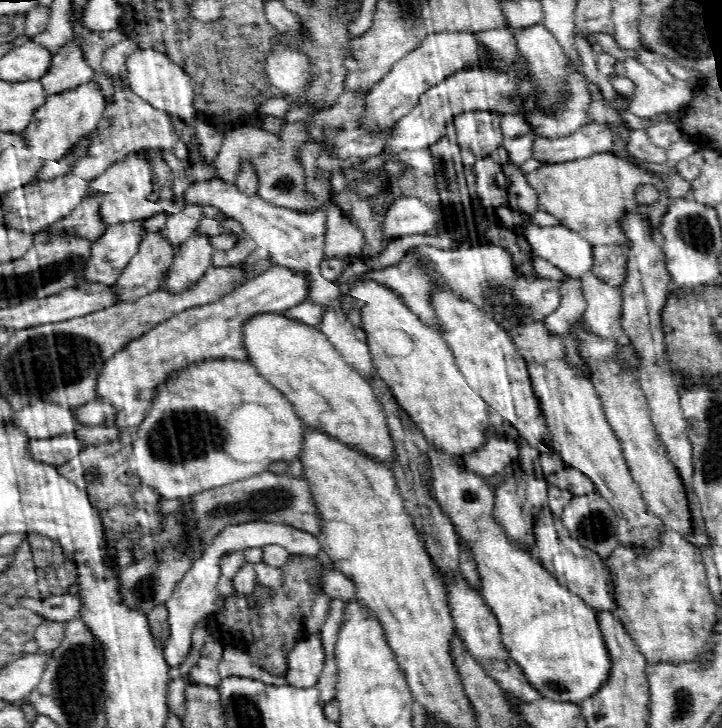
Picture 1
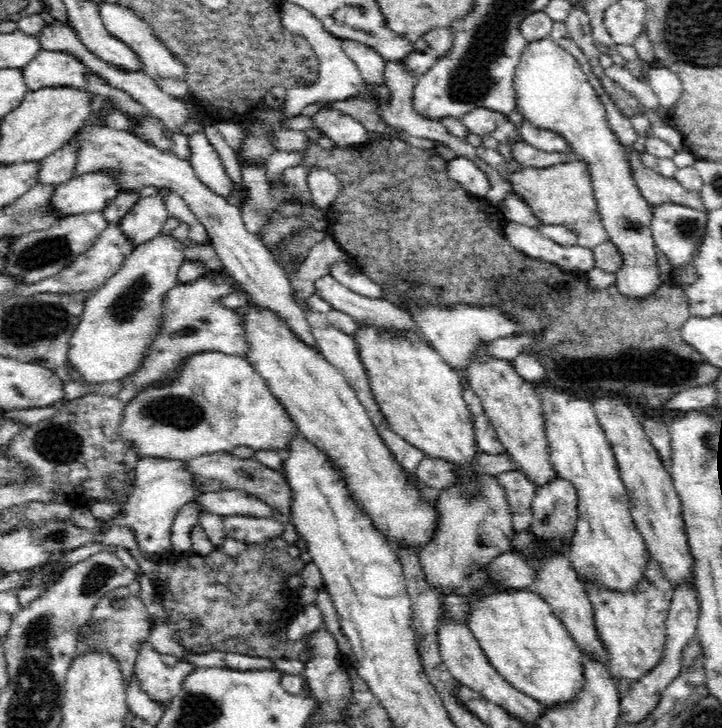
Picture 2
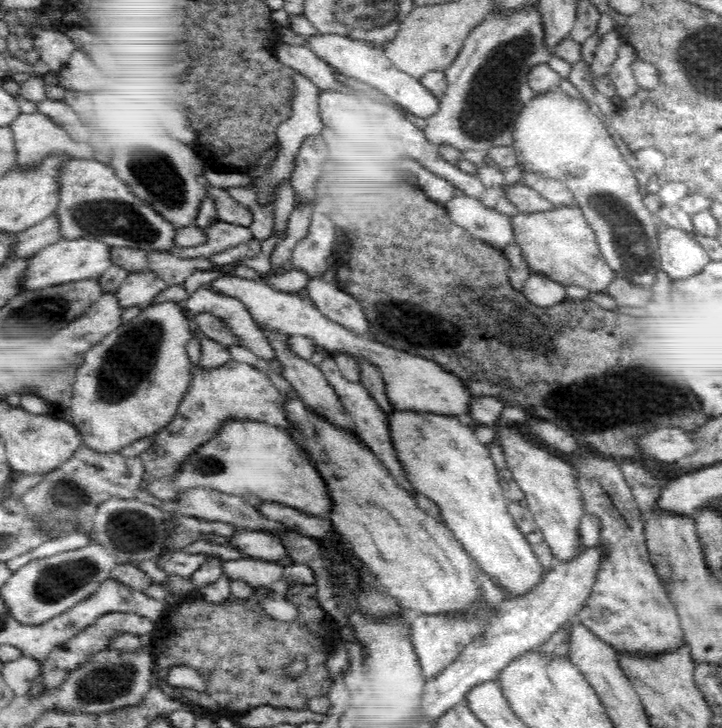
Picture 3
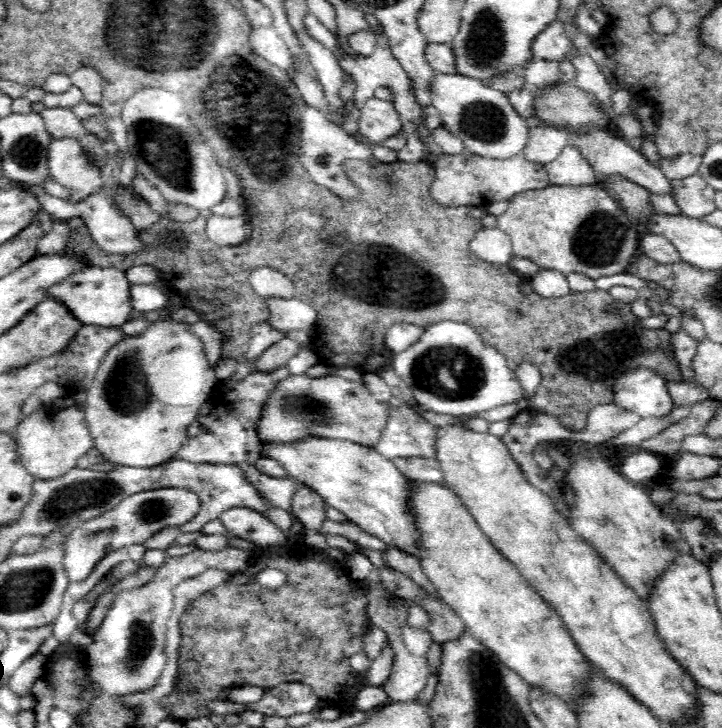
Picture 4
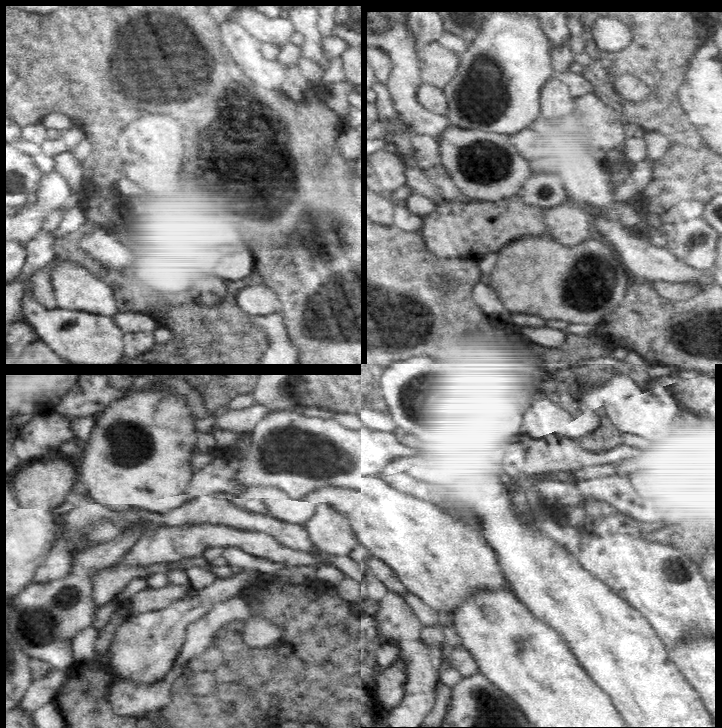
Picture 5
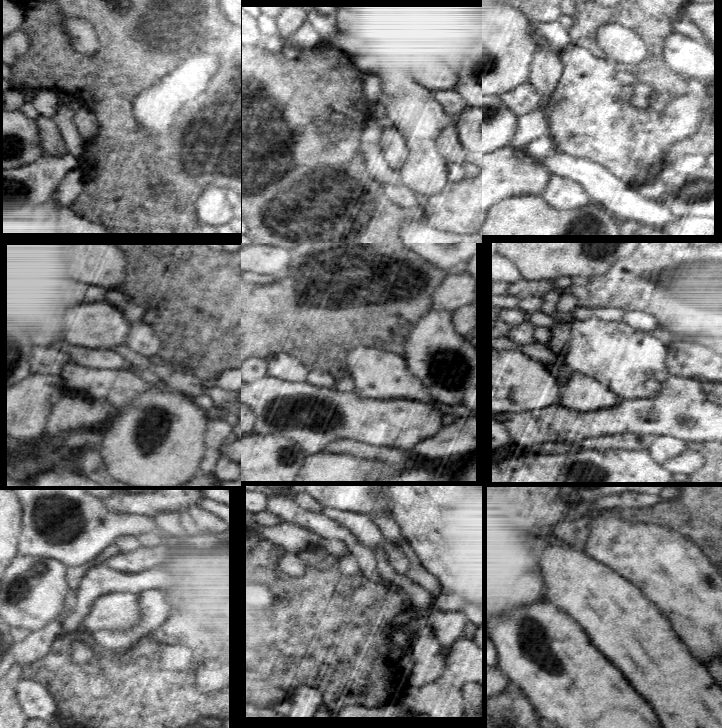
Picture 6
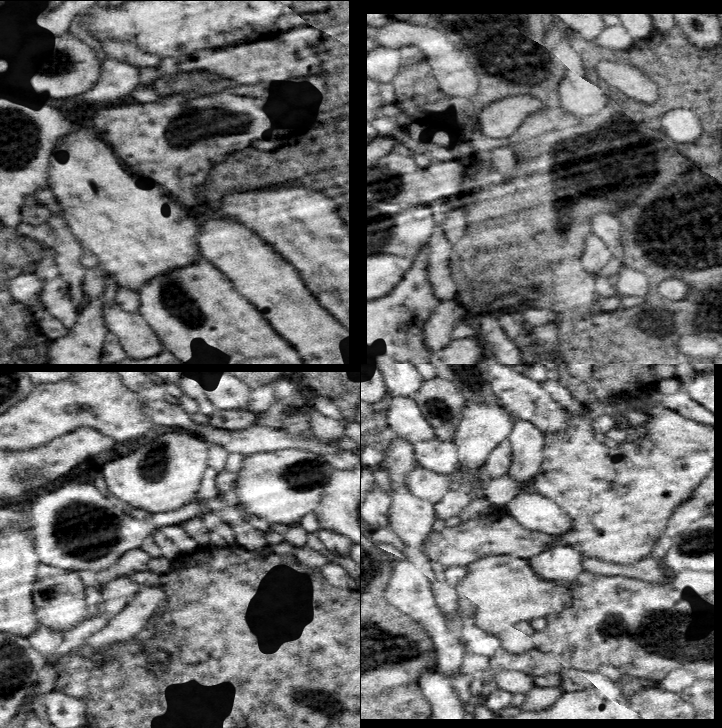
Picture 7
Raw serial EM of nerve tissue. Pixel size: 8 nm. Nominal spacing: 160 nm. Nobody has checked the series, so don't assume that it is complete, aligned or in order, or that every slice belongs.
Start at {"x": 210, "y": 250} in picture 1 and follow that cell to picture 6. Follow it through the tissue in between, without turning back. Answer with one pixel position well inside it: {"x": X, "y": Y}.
{"x": 157, "y": 445}

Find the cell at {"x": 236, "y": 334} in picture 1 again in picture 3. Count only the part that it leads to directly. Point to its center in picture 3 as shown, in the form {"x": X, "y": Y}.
{"x": 233, "y": 391}

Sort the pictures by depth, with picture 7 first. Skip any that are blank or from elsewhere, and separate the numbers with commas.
7, 6, 5, 4, 3, 2, 1

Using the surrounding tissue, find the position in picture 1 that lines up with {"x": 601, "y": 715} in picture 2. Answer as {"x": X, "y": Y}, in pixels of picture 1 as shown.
{"x": 647, "y": 723}

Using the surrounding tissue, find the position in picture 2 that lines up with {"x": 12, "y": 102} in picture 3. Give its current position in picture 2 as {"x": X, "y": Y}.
{"x": 8, "y": 53}

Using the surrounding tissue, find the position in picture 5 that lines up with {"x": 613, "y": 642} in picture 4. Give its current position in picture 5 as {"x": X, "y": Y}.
{"x": 614, "y": 667}

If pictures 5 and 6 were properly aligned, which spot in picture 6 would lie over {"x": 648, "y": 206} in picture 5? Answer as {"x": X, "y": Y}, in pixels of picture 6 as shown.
{"x": 644, "y": 156}

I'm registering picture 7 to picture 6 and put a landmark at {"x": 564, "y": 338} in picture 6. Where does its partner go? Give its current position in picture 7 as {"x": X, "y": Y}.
{"x": 557, "y": 705}

